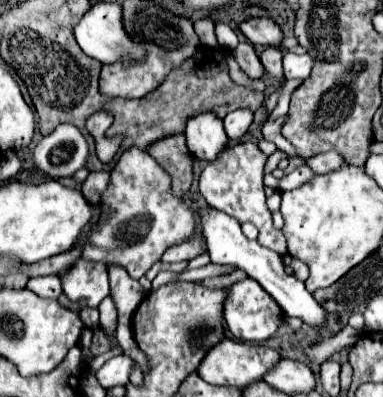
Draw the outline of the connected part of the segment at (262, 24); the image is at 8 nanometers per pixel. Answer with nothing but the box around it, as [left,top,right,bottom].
[240,17,284,49]

